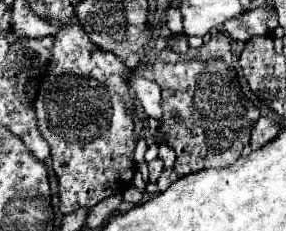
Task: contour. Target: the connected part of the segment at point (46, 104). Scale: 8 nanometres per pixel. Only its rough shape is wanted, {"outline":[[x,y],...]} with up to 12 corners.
{"outline":[[55,35],[35,99],[61,213],[131,185],[123,59]]}

